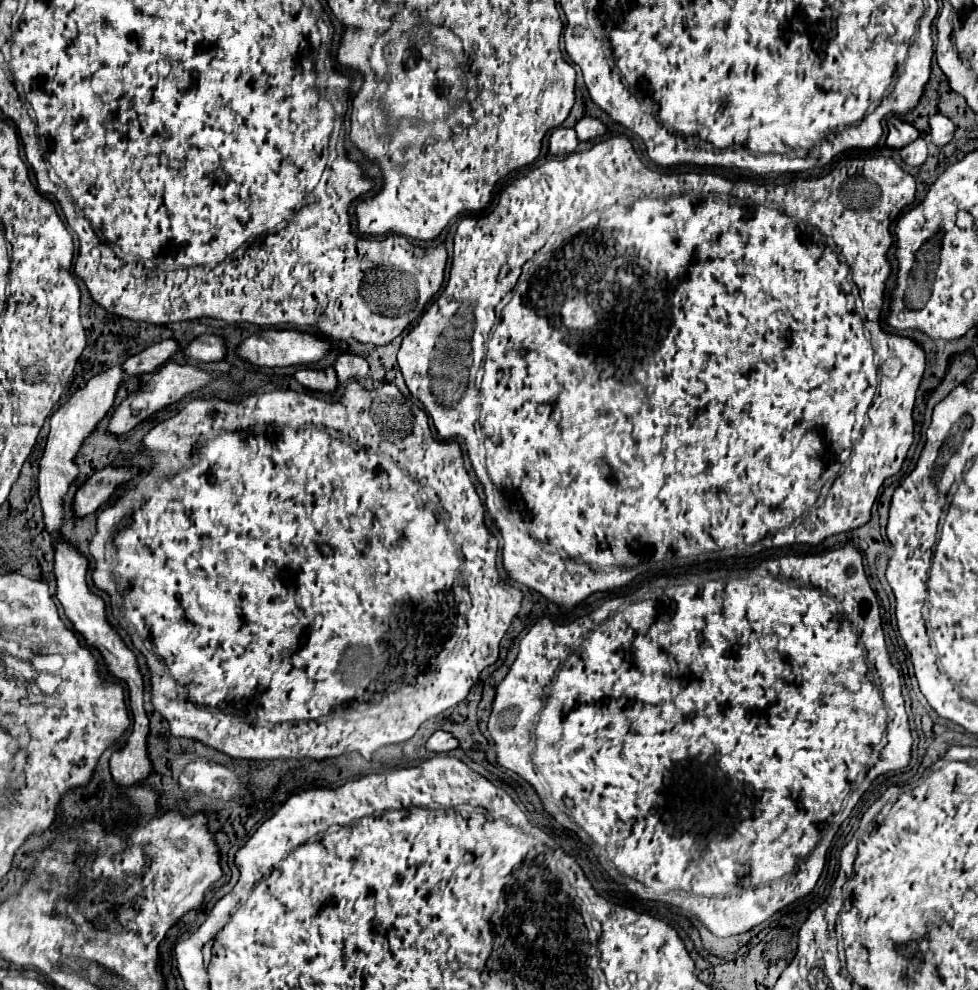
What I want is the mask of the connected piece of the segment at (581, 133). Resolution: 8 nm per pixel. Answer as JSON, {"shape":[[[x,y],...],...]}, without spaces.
{"shape":[[[584,116],[576,122],[574,126],[576,134],[578,134],[578,140],[580,142],[586,142],[586,140],[592,140],[592,138],[598,138],[606,132],[606,126],[598,120],[598,118],[592,118],[592,116]]]}

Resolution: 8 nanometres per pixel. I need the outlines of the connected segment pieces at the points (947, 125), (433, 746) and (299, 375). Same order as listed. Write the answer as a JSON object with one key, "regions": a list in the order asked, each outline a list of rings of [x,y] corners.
{"regions":[[[[936,114],[930,118],[930,134],[936,146],[946,146],[954,138],[954,124],[950,122],[950,118]]],[[[436,730],[436,732],[428,738],[426,748],[432,750],[432,752],[450,752],[450,750],[458,748],[458,740],[456,740],[450,732]]],[[[302,368],[294,374],[294,378],[308,390],[320,390],[320,392],[332,392],[336,390],[336,372],[332,368],[314,370],[314,368]]]]}

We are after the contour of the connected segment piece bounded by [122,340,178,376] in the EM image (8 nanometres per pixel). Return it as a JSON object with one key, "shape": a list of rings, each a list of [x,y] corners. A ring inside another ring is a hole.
{"shape":[[[162,340],[154,346],[148,346],[146,350],[142,350],[136,356],[130,356],[124,364],[122,370],[126,376],[140,376],[140,374],[148,374],[154,372],[160,364],[164,364],[174,352],[178,350],[176,340]]]}

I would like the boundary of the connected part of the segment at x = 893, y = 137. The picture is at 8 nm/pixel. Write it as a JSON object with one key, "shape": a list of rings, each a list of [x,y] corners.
{"shape":[[[896,116],[888,120],[888,146],[890,148],[898,150],[898,148],[914,142],[918,136],[920,136],[920,132],[912,124],[908,124]]]}

